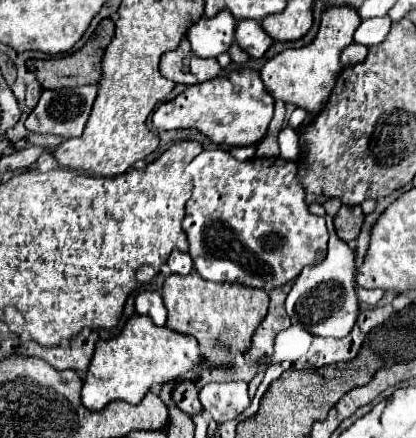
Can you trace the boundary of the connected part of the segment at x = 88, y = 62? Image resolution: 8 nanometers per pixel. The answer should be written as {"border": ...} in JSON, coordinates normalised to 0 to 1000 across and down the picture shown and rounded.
{"border":[[[252,43],[252,53],[238,57],[238,66],[214,84],[214,94],[190,116],[180,116],[175,126],[161,126],[161,130],[147,130],[147,135],[79,135],[79,139],[65,139],[65,158],[84,167],[84,176],[99,189],[103,203],[156,203],[156,199],[228,194],[243,180],[243,135],[248,135],[252,107],[262,103],[262,94],[272,84],[272,71],[276,71],[272,48]]]}

